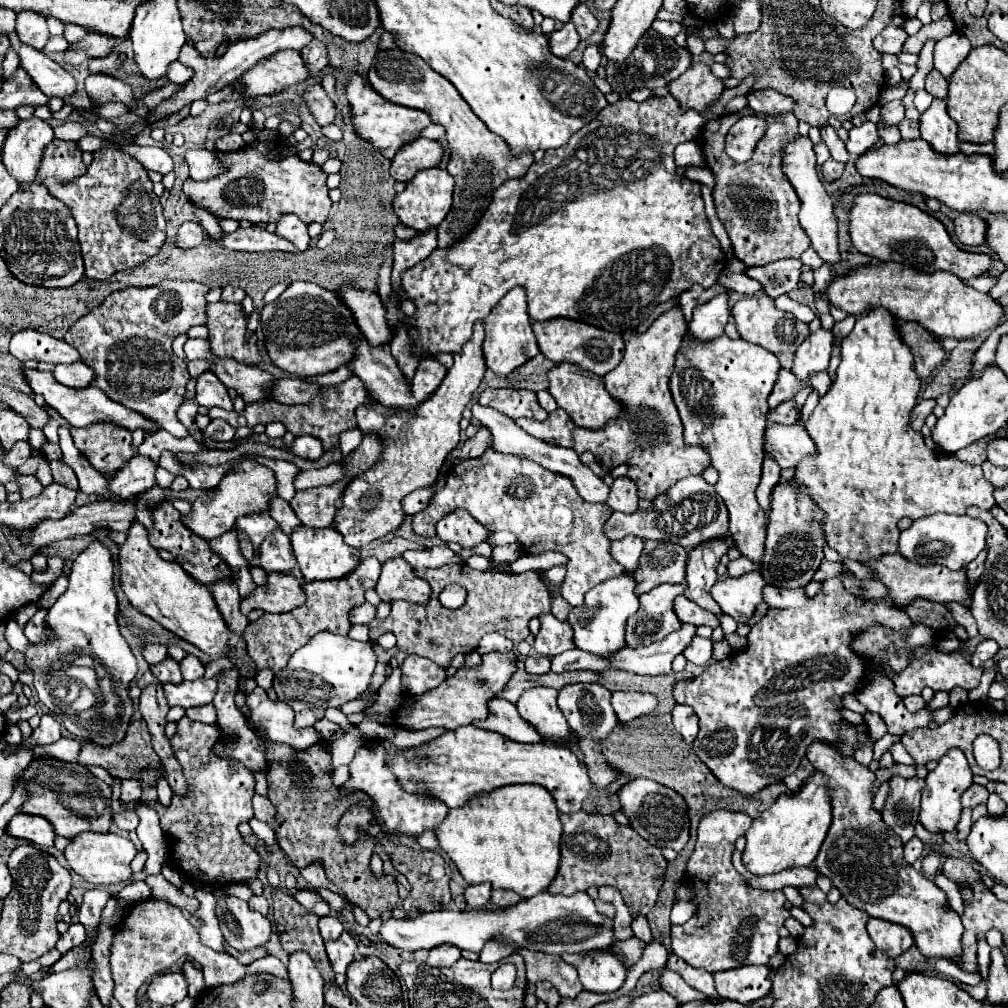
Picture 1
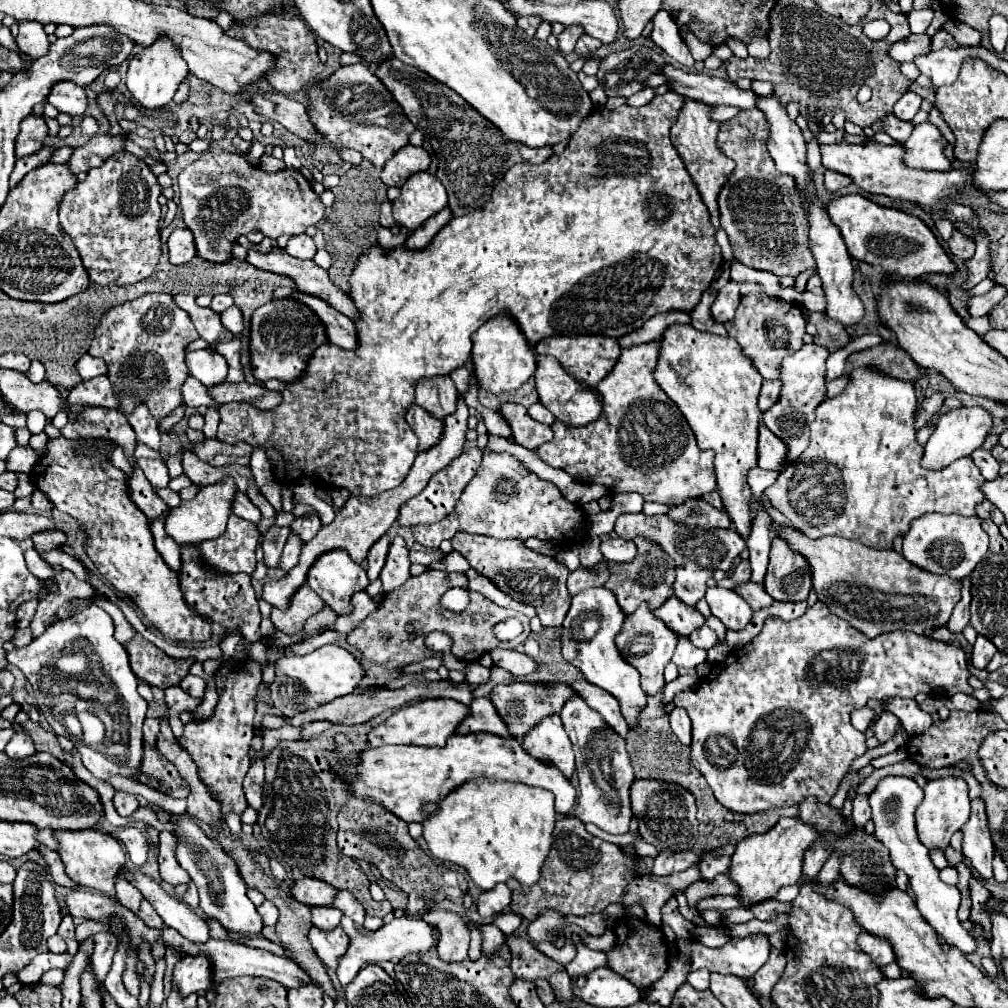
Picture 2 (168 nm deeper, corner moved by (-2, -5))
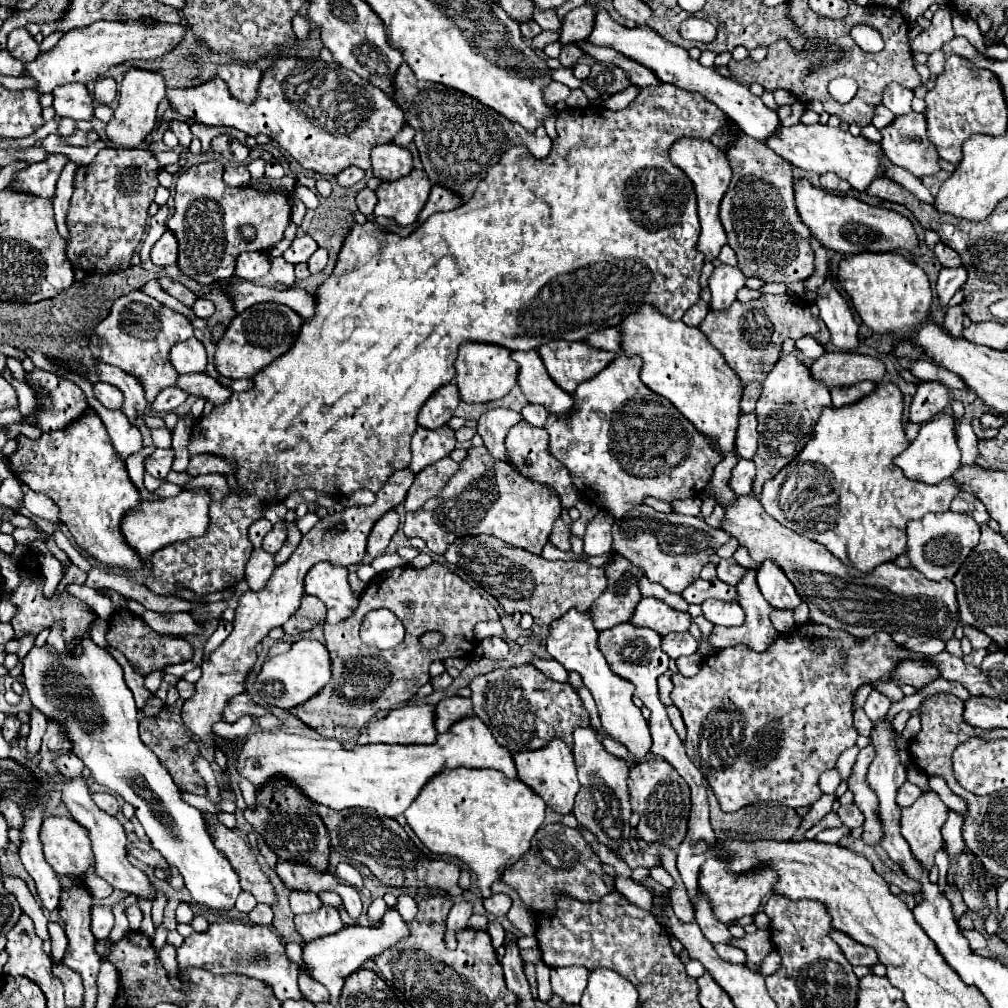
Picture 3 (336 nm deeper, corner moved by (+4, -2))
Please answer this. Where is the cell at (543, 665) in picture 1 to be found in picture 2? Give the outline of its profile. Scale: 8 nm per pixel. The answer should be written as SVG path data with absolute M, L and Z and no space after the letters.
M493 650L491 658L493 658L495 666L505 668L515 676L529 676L531 672L537 670L537 662L517 650L511 650L511 652L509 650Z

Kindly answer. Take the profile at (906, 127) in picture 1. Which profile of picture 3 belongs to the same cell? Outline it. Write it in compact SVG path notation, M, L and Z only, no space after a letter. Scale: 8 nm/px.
M879 105L879 107L875 107L875 115L873 115L873 125L877 127L877 129L881 129L881 127L887 127L887 123L891 123L891 119L893 119L895 115L891 115L891 111L887 111L883 105Z

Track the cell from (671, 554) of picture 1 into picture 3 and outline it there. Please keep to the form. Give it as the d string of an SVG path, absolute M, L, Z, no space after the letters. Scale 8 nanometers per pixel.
M613 555L613 561L605 565L605 573L609 579L609 587L589 607L589 615L597 631L611 629L619 623L629 621L635 605L641 601L637 579L643 575L643 571L631 567L627 559L619 559L617 555Z

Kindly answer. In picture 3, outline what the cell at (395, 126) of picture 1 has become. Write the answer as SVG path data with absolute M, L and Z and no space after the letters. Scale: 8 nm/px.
M277 55L273 59L273 65L267 67L267 71L261 77L257 99L247 105L239 103L231 93L227 83L223 79L215 77L195 87L179 87L179 89L167 89L167 101L169 107L183 115L187 121L197 121L209 127L233 127L237 131L247 133L249 137L257 135L269 135L273 141L277 141L305 171L315 171L319 175L333 175L337 177L347 167L359 167L363 171L369 169L371 157L369 151L375 145L391 143L393 135L403 127L403 111L387 99L377 87L367 85L367 81L359 79L353 71L345 71L343 67L335 63L325 63L321 59L311 57L295 57L295 55Z

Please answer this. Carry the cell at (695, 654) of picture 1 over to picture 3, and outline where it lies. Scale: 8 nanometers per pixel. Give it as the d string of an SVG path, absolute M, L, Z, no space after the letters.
M669 633L663 637L661 649L671 659L677 659L681 655L693 655L697 651L697 641L691 633Z

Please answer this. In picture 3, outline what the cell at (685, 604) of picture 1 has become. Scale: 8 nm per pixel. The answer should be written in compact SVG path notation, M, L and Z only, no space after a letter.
M641 599L629 621L633 627L647 627L657 631L661 637L671 631L687 631L691 625L691 615L671 609L659 599Z

